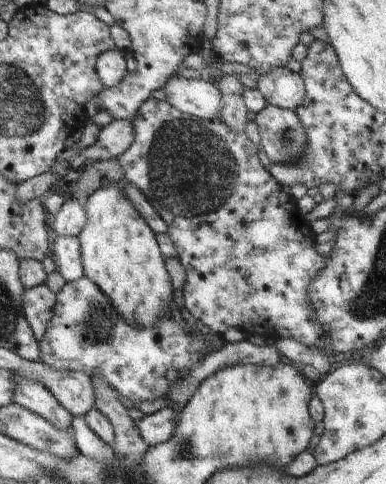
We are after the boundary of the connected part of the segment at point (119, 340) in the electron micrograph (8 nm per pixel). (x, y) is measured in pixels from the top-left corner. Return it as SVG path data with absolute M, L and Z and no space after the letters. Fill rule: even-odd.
M87 275L78 282L67 282L58 292L55 316L49 321L47 334L39 341L44 363L57 370L88 372L93 381L96 376L102 376L122 397L134 404L156 397L166 398L175 381L200 363L205 354L224 345L226 342L220 335L206 328L186 335L170 315L161 318L155 328L130 325ZM212 336L218 336L219 341L204 349L206 341L214 339Z

